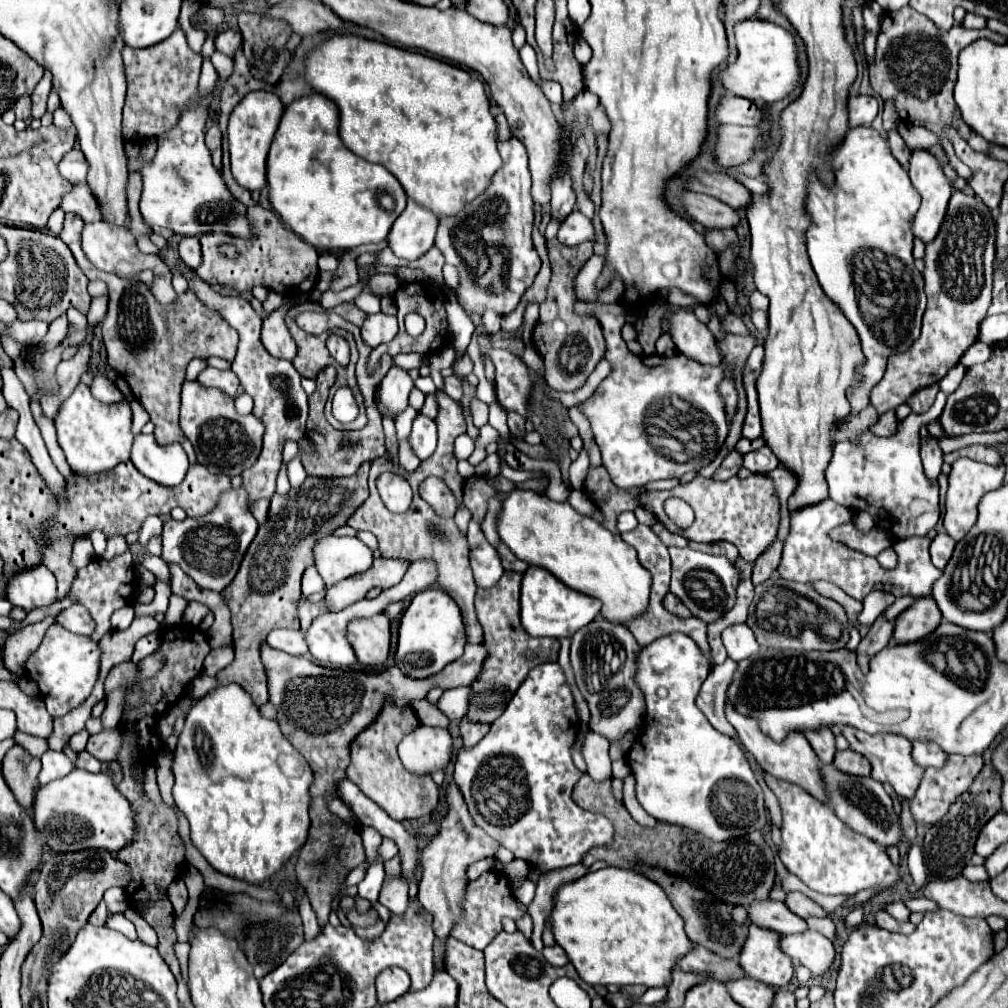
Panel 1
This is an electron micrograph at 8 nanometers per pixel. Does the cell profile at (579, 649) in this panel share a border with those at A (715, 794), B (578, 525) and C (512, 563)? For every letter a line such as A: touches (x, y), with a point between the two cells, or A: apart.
A: touches (638, 686)
B: touches (611, 622)
C: apart

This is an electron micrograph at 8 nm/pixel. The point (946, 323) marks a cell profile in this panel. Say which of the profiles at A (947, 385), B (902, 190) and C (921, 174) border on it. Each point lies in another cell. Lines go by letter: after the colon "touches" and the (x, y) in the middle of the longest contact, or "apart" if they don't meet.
A: touches (949, 371)
B: touches (911, 343)
C: touches (943, 218)

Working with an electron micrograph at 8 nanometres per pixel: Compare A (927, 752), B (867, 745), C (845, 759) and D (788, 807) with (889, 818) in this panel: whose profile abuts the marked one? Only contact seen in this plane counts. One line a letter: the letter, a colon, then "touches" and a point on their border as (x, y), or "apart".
A: apart
B: touches (875, 779)
C: touches (849, 774)
D: touches (852, 828)

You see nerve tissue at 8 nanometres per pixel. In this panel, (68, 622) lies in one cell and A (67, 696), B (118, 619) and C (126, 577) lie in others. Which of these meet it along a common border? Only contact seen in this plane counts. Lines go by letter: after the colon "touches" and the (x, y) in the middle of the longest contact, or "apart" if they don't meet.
A: touches (69, 630)
B: apart
C: touches (89, 614)

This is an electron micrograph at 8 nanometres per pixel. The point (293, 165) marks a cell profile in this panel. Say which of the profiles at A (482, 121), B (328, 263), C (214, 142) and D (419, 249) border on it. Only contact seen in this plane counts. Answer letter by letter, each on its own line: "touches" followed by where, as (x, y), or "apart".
A: touches (353, 151)
B: touches (329, 251)
C: apart
D: touches (397, 218)

